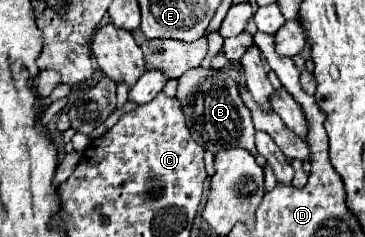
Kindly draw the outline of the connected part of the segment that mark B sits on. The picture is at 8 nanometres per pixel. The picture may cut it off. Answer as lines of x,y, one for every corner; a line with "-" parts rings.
190,69
178,79
176,97
182,105
182,113
186,117
186,125
194,137
206,151
218,153
230,147
242,147
254,155
258,165
266,165
266,159
256,153
254,147
254,125
250,117
250,109
244,105
236,81
228,75
226,69

